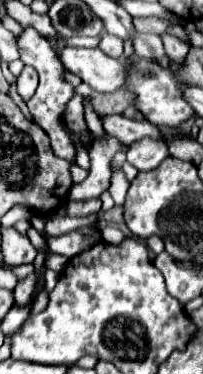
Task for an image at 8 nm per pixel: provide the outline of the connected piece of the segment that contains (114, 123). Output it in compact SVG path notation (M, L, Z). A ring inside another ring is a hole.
M112 114L104 118L104 130L110 136L116 136L122 144L132 144L140 138L152 138L152 140L164 140L160 128L154 124L148 124L146 120L130 120L122 114Z

